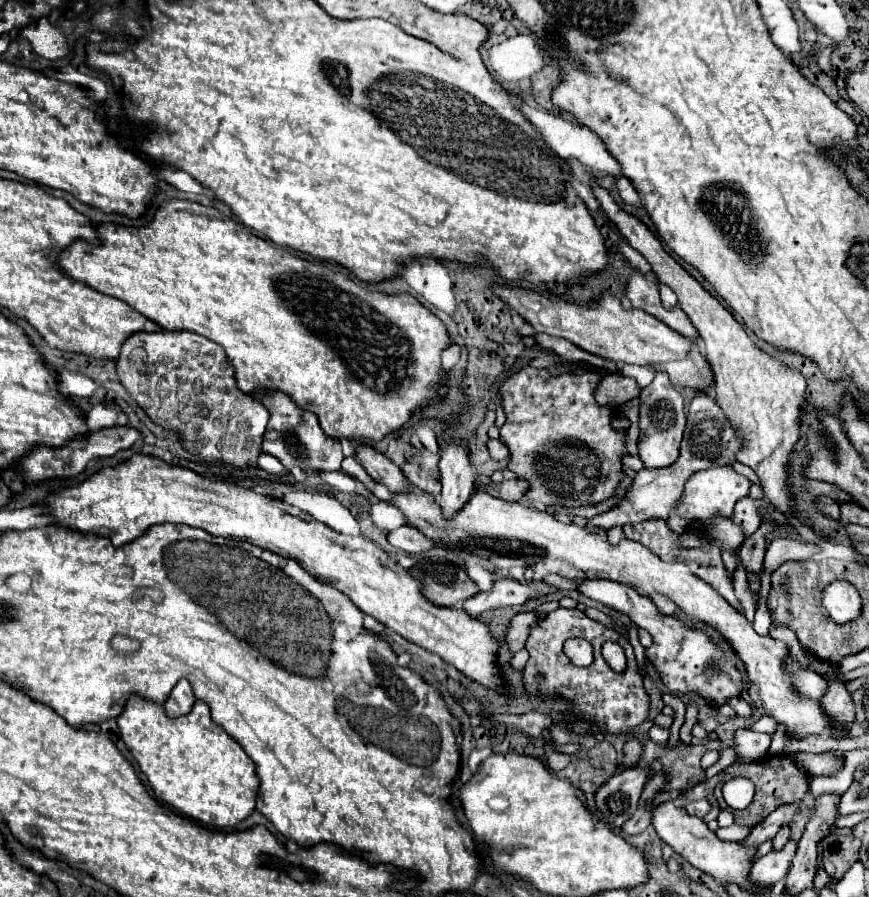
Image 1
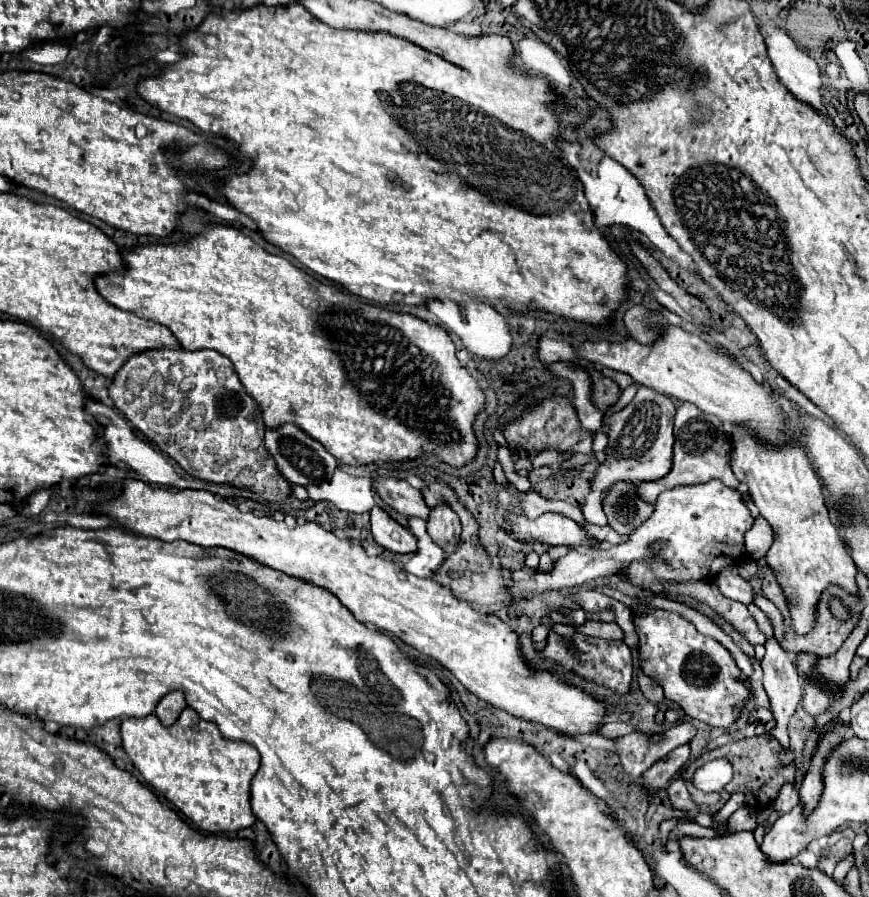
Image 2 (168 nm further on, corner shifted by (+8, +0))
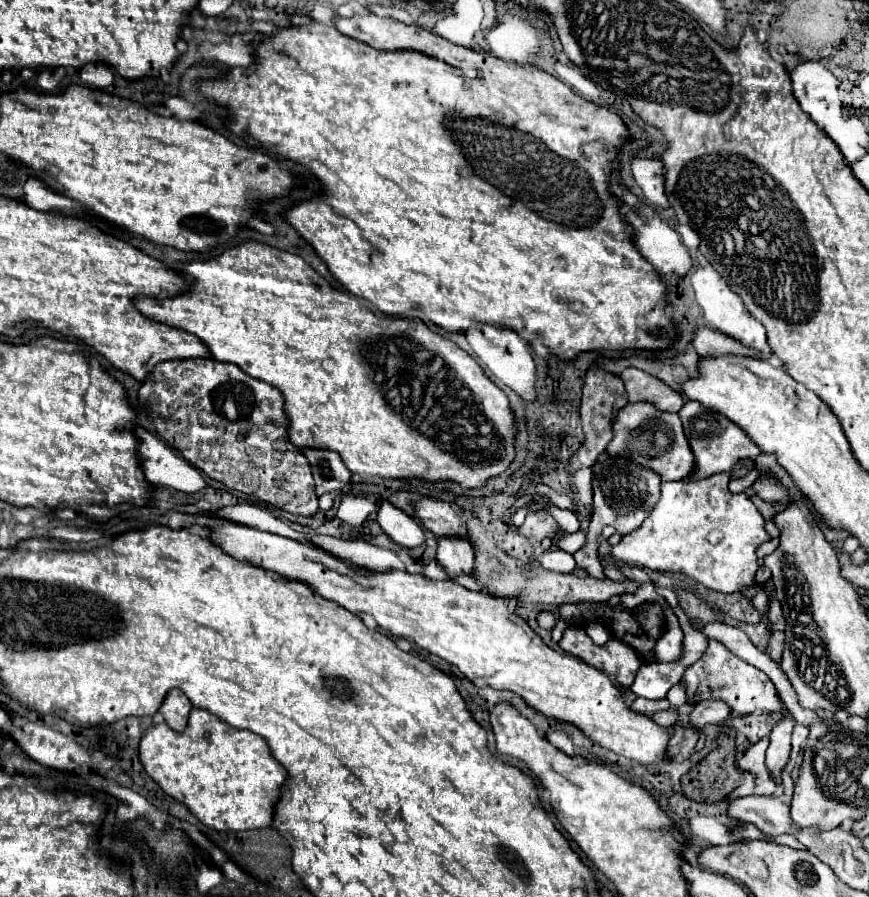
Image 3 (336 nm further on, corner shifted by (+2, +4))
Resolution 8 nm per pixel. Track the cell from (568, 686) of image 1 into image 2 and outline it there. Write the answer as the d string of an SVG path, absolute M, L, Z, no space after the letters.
M549 632L549 642L541 652L543 658L551 658L559 664L563 664L569 670L575 670L579 676L589 678L597 684L603 684L619 694L627 694L633 680L633 656L631 648L621 640L603 640L603 638L591 638L585 634L575 632L571 638L565 638L557 632Z

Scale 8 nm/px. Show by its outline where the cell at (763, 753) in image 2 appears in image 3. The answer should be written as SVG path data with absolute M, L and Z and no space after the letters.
M727 732L721 738L721 746L713 752L709 752L701 762L697 762L683 778L681 778L681 788L683 794L693 800L693 802L705 802L705 804L713 804L723 800L733 788L739 786L743 778L743 772L737 768L737 756L733 750L727 750Z

